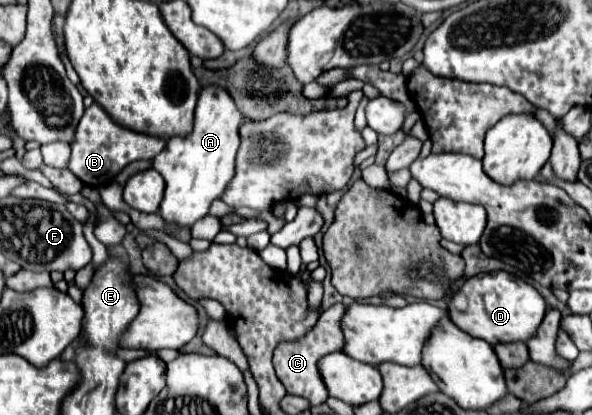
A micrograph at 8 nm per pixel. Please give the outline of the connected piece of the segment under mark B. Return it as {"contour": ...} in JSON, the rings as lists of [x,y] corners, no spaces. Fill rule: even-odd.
{"contour":[[[92,103],[84,111],[84,115],[76,127],[68,169],[84,185],[102,187],[102,185],[112,183],[116,179],[116,175],[128,163],[132,163],[136,159],[154,159],[164,147],[166,147],[166,137],[156,137],[156,135],[146,135],[146,133],[126,129],[126,127],[114,123],[114,119],[98,103]]]}

